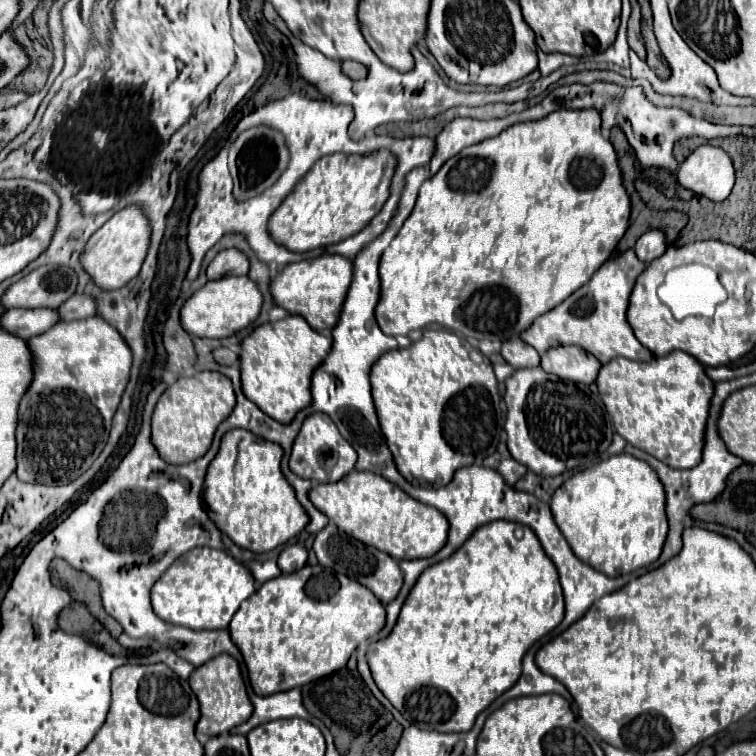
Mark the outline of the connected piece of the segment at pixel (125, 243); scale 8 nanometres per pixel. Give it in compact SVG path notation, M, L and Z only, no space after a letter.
M130 205L118 213L114 213L84 245L84 251L80 255L82 269L90 275L90 279L106 291L114 291L124 287L130 279L134 279L144 263L146 251L150 245L150 227L148 219L144 217L142 209L136 205Z

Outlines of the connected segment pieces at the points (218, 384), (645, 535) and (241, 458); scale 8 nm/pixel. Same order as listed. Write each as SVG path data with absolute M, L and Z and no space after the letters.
M202 371L192 377L178 377L158 399L152 413L152 445L166 463L184 465L202 457L214 437L216 427L232 413L236 405L234 389L228 377Z
M628 453L612 455L594 467L574 473L570 479L566 479L554 491L552 501L550 501L552 517L558 525L558 529L562 531L562 535L566 537L574 555L578 559L582 559L584 563L588 563L592 569L596 569L608 577L630 573L630 571L634 571L638 567L646 567L658 559L658 555L664 547L666 535L668 535L668 521L666 521L664 507L666 507L666 495L664 495L664 487L662 487L658 475L654 473L654 469L648 463L636 459Z
M232 429L224 433L220 449L204 477L204 505L208 517L238 547L266 553L294 539L306 525L308 515L298 503L294 489L280 471L282 449L250 431Z

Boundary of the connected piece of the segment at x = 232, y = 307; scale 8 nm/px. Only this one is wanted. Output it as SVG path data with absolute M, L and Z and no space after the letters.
M224 277L208 281L204 287L192 293L192 297L180 309L182 329L194 337L228 337L238 329L248 327L260 313L262 295L254 281L244 277Z

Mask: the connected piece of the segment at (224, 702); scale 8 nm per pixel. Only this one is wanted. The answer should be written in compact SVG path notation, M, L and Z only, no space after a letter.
M228 653L212 657L208 663L196 667L188 679L192 691L196 693L196 699L200 703L200 719L196 723L196 735L198 737L214 737L220 733L230 731L232 727L244 723L248 715L252 715L252 703L246 695L246 687L242 681L242 673L238 667L238 661L230 657Z

